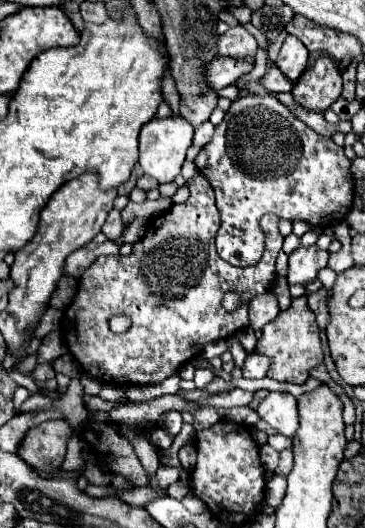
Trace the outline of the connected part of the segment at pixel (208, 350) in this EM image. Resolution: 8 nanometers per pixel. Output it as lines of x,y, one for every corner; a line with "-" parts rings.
219,340
219,342
213,342
213,344
207,344
205,350
203,350
203,358
205,358
205,360
211,360
211,358
215,358
215,356
221,356
225,350
229,350
227,344
225,344
225,340

